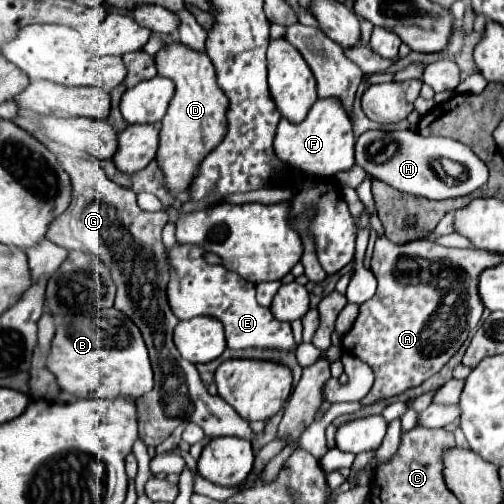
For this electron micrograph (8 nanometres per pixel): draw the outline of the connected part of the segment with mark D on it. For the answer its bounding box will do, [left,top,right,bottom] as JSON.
[156,44,230,192]

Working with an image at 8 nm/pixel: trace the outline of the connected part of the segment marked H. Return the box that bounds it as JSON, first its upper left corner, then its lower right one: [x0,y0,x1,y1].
[356,130,488,200]

